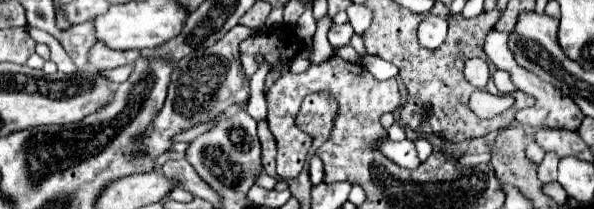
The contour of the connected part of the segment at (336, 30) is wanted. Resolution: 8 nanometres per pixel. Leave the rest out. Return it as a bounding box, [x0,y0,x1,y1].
[328,23,353,47]

